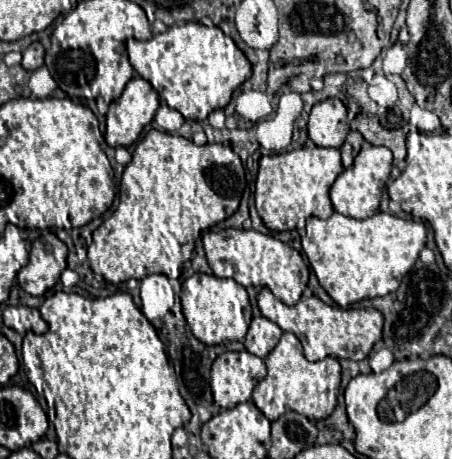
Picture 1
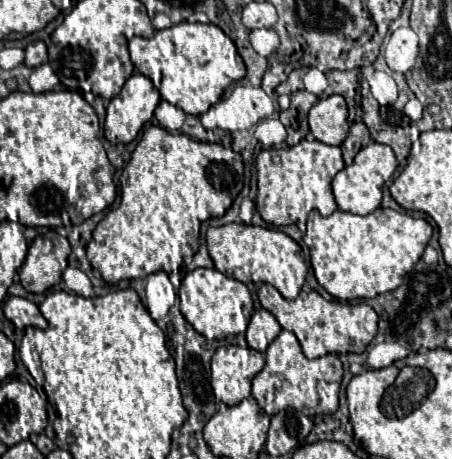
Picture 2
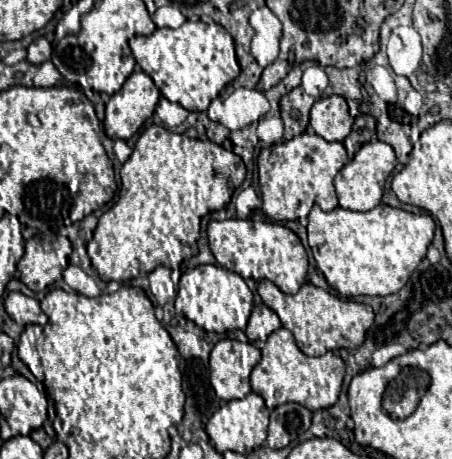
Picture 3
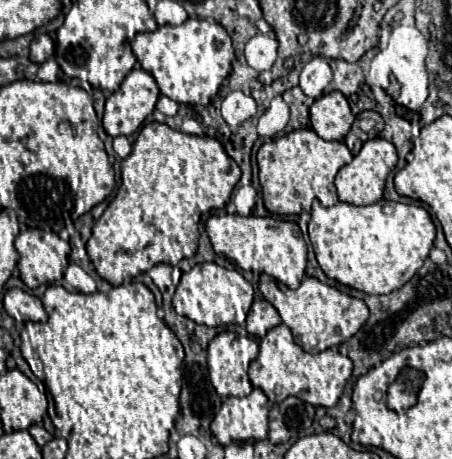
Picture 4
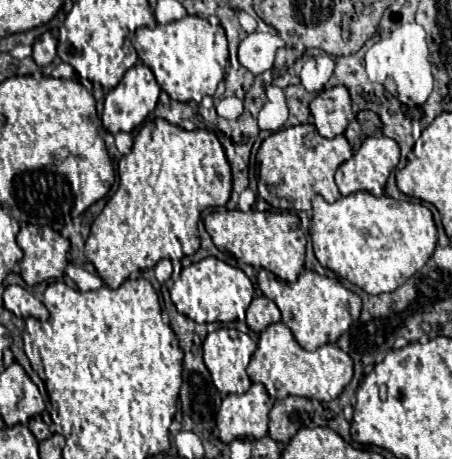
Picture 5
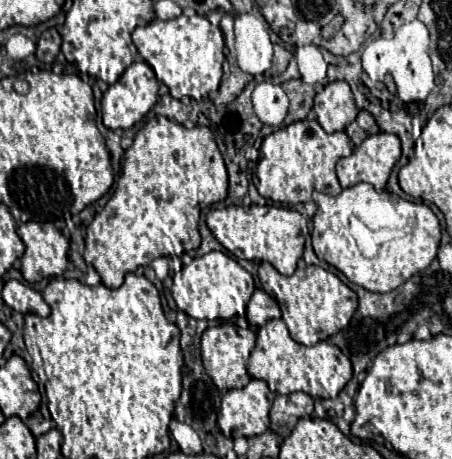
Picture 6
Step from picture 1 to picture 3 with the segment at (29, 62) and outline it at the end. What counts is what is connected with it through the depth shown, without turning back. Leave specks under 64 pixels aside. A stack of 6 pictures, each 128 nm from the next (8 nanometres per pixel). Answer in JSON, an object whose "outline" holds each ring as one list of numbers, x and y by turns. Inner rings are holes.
{"outline":[[36,38,28,46,28,62,30,64,42,64,42,62,50,60,50,54,52,54,52,46,46,38]]}

